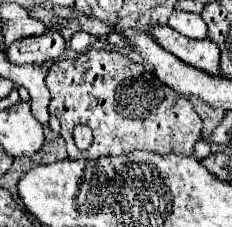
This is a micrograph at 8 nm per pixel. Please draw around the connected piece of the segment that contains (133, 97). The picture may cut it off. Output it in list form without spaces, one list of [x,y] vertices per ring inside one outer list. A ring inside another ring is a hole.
[[[89,49],[87,53],[81,53],[81,55],[77,55],[75,59],[65,59],[65,61],[55,63],[53,69],[49,71],[49,89],[51,89],[51,105],[49,105],[49,111],[51,111],[51,115],[55,115],[55,117],[59,119],[59,123],[61,123],[61,137],[63,137],[65,143],[67,143],[69,159],[93,159],[93,157],[101,157],[101,155],[105,155],[105,153],[125,153],[125,151],[129,151],[129,149],[147,149],[147,151],[157,151],[157,153],[193,155],[193,145],[195,145],[195,143],[199,141],[199,137],[201,137],[201,119],[199,119],[199,115],[195,113],[191,101],[189,101],[185,95],[181,95],[181,93],[177,93],[175,89],[171,89],[169,85],[161,83],[145,65],[139,65],[139,63],[131,61],[125,53],[119,53],[119,51]],[[79,123],[89,125],[91,131],[93,131],[93,143],[91,143],[91,147],[85,149],[85,151],[79,151],[79,149],[75,147],[75,143],[73,143],[73,127],[79,125]]]

